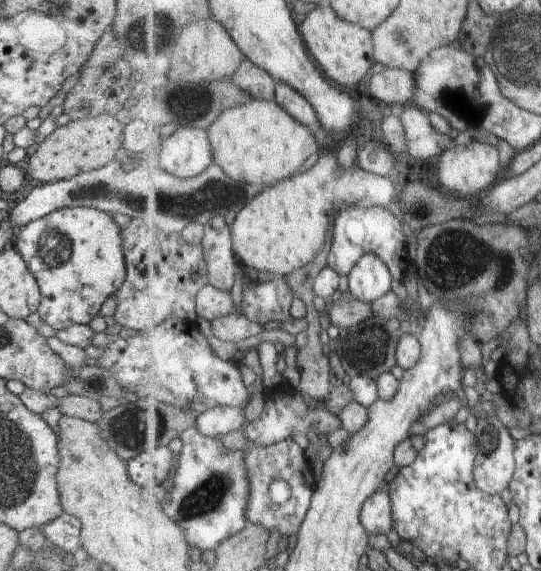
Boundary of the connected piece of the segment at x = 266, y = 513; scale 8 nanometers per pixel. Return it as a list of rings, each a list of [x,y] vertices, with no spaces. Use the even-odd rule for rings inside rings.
[[[296,437],[272,446],[252,443],[248,447],[247,463],[251,480],[251,499],[248,509],[250,523],[265,526],[268,530],[277,530],[284,536],[299,534],[311,512],[320,483],[310,459],[306,457],[306,449],[296,441]],[[275,479],[286,480],[293,488],[291,499],[285,504],[277,505],[270,499],[270,485]]]

